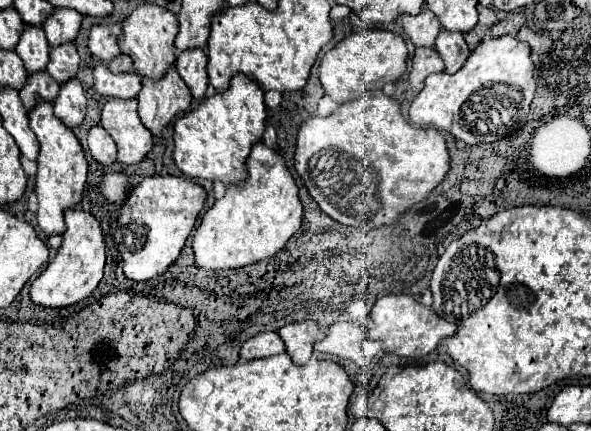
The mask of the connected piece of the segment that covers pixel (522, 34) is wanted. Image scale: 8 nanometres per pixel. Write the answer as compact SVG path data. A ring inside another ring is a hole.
M522 26L522 30L518 32L516 38L518 38L520 42L526 42L534 54L544 54L544 52L548 52L550 46L552 46L552 38L550 38L548 34L544 34L544 32L534 32L534 30L528 28L528 26Z

